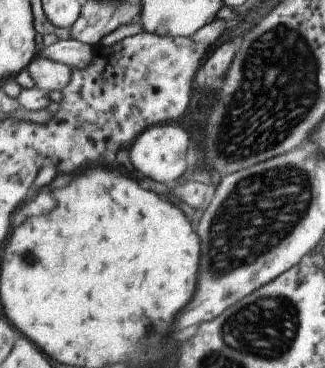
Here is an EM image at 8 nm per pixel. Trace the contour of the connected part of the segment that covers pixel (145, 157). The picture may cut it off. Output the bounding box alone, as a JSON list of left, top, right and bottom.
[130,123,189,185]

